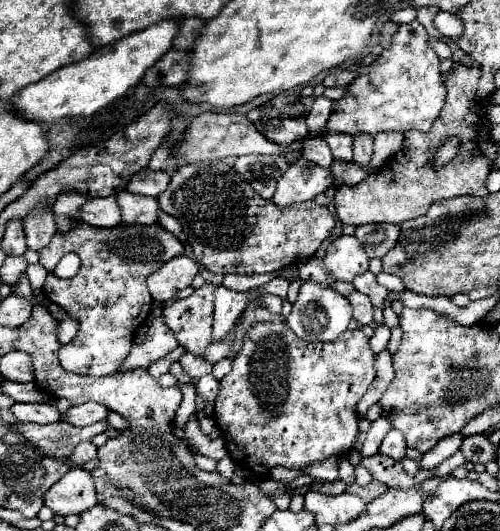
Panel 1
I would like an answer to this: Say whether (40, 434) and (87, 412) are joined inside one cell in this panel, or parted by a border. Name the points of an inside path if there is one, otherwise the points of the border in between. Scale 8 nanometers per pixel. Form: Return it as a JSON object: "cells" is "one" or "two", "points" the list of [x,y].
{"cells":"two","points":[[61,420],[67,421],[68,423],[75,425],[76,427],[87,427],[93,425],[94,423],[97,423],[98,421],[104,420]]}

